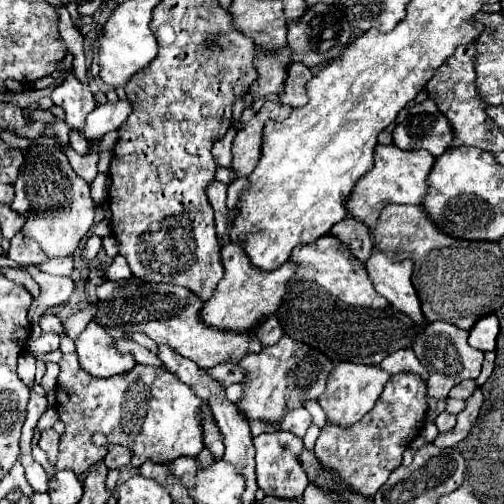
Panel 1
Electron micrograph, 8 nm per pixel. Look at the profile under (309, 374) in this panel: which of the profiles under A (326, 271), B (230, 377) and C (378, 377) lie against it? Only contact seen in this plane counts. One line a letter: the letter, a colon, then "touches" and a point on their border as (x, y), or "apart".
A: touches (309, 346)
B: touches (242, 371)
C: touches (326, 381)

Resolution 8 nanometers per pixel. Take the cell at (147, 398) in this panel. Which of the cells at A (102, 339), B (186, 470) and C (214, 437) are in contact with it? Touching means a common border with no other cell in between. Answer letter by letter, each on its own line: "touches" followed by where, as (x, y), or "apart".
A: touches (100, 377)
B: touches (182, 456)
C: touches (200, 424)

